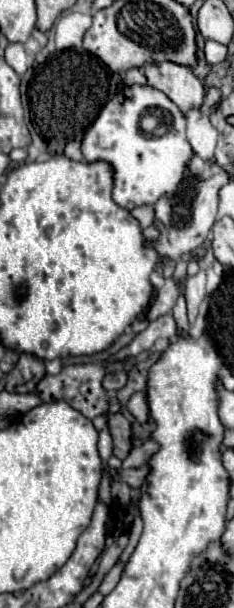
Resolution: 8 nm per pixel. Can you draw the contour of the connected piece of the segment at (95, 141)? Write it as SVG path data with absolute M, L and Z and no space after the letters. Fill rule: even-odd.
M139 85L121 89L121 93L115 95L115 99L107 103L107 107L103 107L99 119L85 133L81 151L89 163L95 159L103 159L113 165L115 171L113 199L117 205L129 211L139 205L153 205L163 195L173 195L193 155L193 149L185 139L185 115L179 111L179 107L161 91L155 91L151 87L139 87Z

